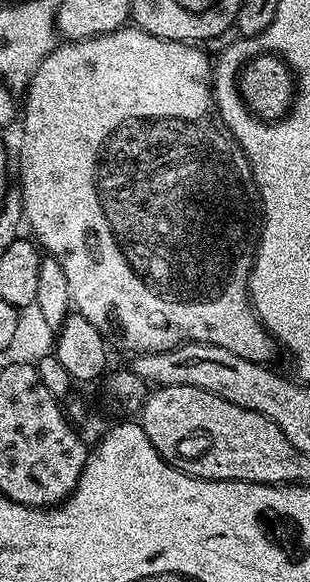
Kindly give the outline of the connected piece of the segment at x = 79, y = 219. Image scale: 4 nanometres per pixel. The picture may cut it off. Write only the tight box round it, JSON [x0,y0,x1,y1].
[17,28,276,364]

